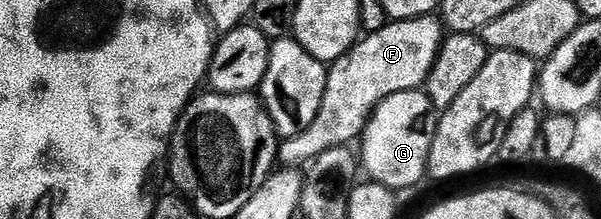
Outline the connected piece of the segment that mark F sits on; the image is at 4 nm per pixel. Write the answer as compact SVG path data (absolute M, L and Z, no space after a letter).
M419 19L388 22L384 28L357 40L342 59L331 65L318 118L314 118L314 122L306 125L297 136L279 145L279 163L284 166L307 165L326 150L351 145L351 140L359 141L376 113L377 104L390 98L390 94L423 89L432 67L436 65L442 43L442 36L436 33L435 26L424 23L428 22Z

